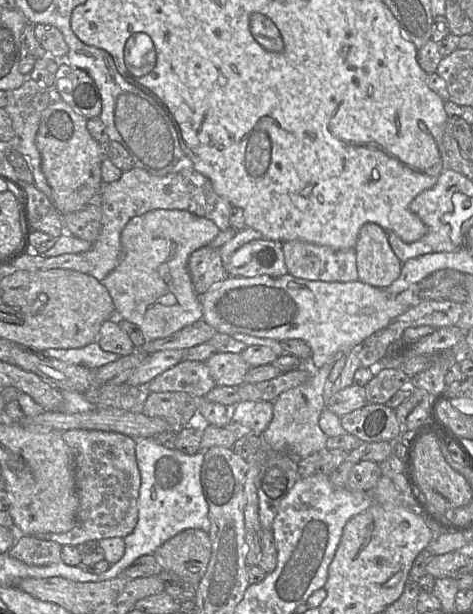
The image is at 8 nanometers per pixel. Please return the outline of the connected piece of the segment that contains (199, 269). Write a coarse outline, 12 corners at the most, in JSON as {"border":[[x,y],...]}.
{"border":[[219,248],[192,252],[187,267],[198,295],[228,276]]}

